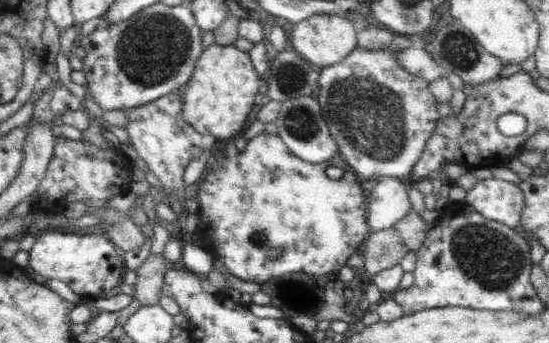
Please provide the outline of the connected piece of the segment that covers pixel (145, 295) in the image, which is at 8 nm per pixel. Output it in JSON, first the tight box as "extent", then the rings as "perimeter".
{"extent":[133,254,166,307],"perimeter":[[[150,254],[148,258],[136,268],[138,279],[133,288],[133,297],[140,302],[140,307],[159,305],[162,296],[160,288],[166,282],[166,258],[162,254]]]}

